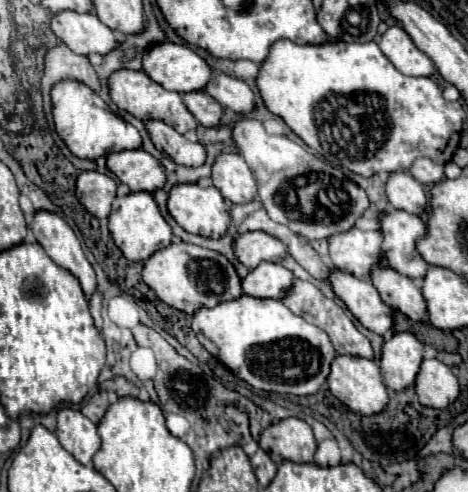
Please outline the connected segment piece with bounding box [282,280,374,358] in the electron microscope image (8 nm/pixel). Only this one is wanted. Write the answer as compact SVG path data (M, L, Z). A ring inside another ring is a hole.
M294 280L292 288L282 298L282 304L288 306L294 314L302 316L306 322L310 322L310 324L318 326L320 330L324 330L330 336L336 354L350 354L350 356L374 358L374 352L372 352L372 346L370 346L368 338L358 332L358 328L354 326L354 322L350 320L350 316L346 314L346 310L340 304L336 304L334 300L326 298L314 284L304 282L304 280Z

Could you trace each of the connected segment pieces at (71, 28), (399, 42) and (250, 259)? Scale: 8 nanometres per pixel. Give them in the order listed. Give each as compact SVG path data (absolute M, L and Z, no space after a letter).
M64 10L54 14L50 22L50 30L72 50L78 54L108 54L116 48L116 38L108 26L104 26L96 14L86 12L78 14L72 10Z
M390 26L382 34L378 46L382 54L406 76L432 76L436 72L432 60L414 46L400 26Z
M244 232L232 244L234 256L246 266L256 268L260 262L280 262L286 256L286 246L266 232Z

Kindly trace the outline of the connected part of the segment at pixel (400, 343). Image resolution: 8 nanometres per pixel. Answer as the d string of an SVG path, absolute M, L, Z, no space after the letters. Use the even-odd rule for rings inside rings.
M396 332L382 344L380 374L388 390L404 390L414 384L418 366L422 362L424 344L410 332Z

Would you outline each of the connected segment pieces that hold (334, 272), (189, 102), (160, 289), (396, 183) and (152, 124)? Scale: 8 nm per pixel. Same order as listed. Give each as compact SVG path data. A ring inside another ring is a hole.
M332 268L328 282L334 294L346 304L346 308L364 328L384 334L392 326L392 310L380 300L380 294L370 280L360 280L348 272Z
M204 90L182 94L186 108L202 126L218 126L222 120L222 106Z
M186 242L170 244L154 252L144 262L142 280L156 292L156 296L164 304L182 310L186 314L192 314L202 306L216 306L220 302L236 300L238 296L242 296L240 278L234 266L222 254Z
M392 172L386 180L388 202L410 214L422 214L426 208L426 194L420 182L416 182L408 172Z
M146 120L144 122L150 140L154 142L156 150L166 154L170 160L182 166L200 166L206 158L206 150L198 142L186 140L182 134L178 134L174 128L160 120Z

